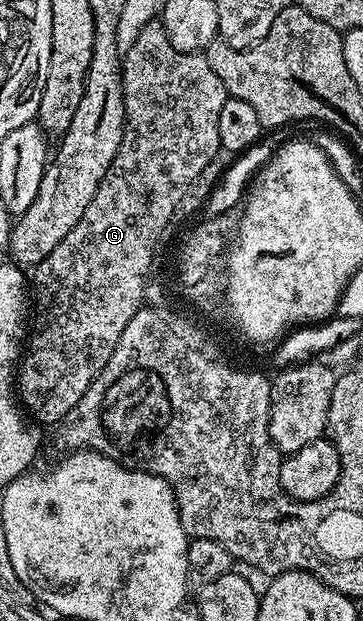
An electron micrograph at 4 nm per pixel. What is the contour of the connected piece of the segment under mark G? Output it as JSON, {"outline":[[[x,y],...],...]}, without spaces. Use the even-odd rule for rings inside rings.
{"outline":[[[154,19],[144,26],[141,34],[137,34],[133,46],[129,46],[121,63],[126,118],[126,123],[123,125],[121,146],[117,150],[105,178],[101,178],[101,186],[97,186],[97,194],[93,194],[93,202],[89,202],[85,214],[81,214],[81,222],[77,222],[77,226],[73,226],[73,230],[69,230],[69,234],[65,234],[65,238],[61,238],[61,242],[57,242],[57,246],[53,246],[53,254],[49,254],[46,260],[34,265],[33,268],[33,272],[35,272],[35,280],[33,276],[33,308],[34,311],[36,308],[39,313],[36,316],[34,313],[33,328],[35,324],[35,333],[32,334],[31,341],[29,341],[30,336],[26,341],[25,355],[17,368],[17,396],[22,407],[43,426],[46,424],[58,425],[65,419],[79,405],[87,387],[94,382],[97,374],[101,374],[101,370],[109,362],[109,358],[121,338],[121,330],[125,330],[125,326],[129,326],[129,318],[133,318],[133,314],[137,314],[139,309],[143,307],[139,302],[140,285],[143,282],[143,273],[147,270],[147,262],[151,257],[152,244],[155,244],[160,228],[163,228],[164,221],[170,214],[176,214],[180,211],[183,195],[189,190],[190,184],[201,174],[201,170],[204,170],[205,166],[212,161],[220,147],[217,117],[221,114],[221,106],[225,106],[229,97],[221,78],[217,78],[217,74],[213,74],[213,66],[209,66],[206,55],[177,50],[177,46],[173,46],[173,42],[169,42],[162,23],[158,19]]]}

